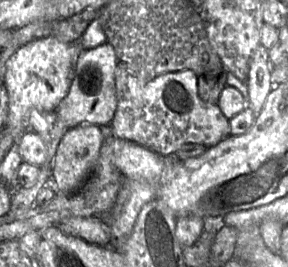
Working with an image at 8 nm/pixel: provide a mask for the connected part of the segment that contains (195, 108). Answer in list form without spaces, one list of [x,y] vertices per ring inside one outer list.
[[[119,61],[115,71],[115,87],[118,102],[110,127],[118,139],[137,143],[164,156],[175,156],[185,144],[201,144],[211,148],[231,136],[229,120],[218,105],[208,104],[199,97],[198,75],[192,70],[170,72],[143,82],[129,71],[126,63]]]

